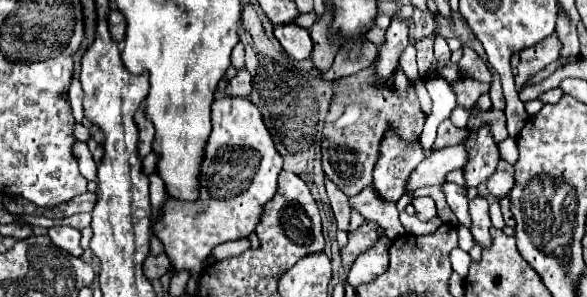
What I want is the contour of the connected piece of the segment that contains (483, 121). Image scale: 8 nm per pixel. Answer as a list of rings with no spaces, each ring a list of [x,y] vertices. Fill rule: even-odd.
[[[488,110],[488,112],[476,112],[472,114],[470,112],[470,118],[468,118],[468,130],[476,132],[478,128],[482,126],[490,126],[490,134],[494,138],[496,144],[500,144],[502,140],[508,138],[508,130],[506,130],[506,116],[504,116],[504,110]]]

